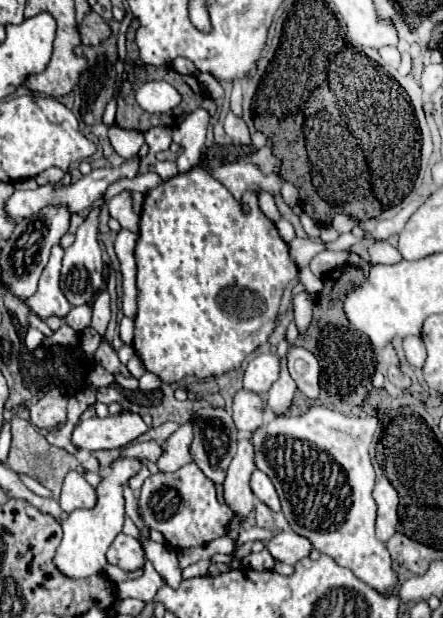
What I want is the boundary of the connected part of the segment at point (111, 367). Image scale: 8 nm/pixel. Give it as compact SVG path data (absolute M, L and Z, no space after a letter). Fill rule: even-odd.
M102 341L99 345L95 353L95 360L112 374L120 374L124 377L132 376L126 366L119 361L112 345L107 342Z

